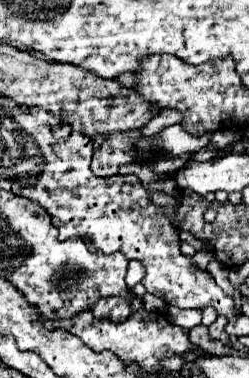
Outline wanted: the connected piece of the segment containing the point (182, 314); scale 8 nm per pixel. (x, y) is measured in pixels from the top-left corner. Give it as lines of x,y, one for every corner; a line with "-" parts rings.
168,307
170,309
170,313
168,313
168,317
172,319
172,323
178,323
182,329
186,329
186,331
190,331
192,327
196,327
196,325
200,325
200,309
178,309
178,307

